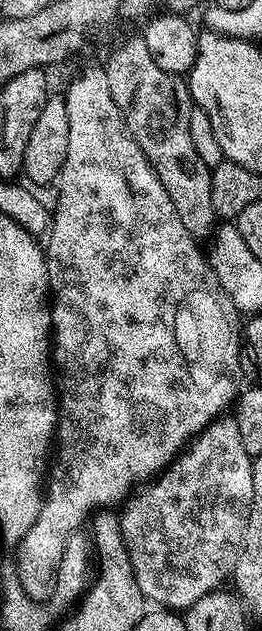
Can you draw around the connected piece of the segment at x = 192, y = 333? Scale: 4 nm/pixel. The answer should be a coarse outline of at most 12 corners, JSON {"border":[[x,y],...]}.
{"border":[[64,92],[45,240],[69,535],[240,390],[240,312],[112,101]]}

